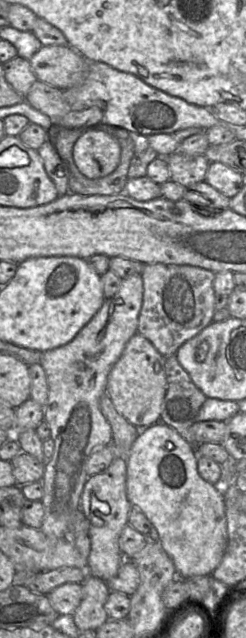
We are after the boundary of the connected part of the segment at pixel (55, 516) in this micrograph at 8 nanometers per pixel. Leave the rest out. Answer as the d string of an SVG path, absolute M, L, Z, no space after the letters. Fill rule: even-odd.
M134 274L125 279L122 279L118 292L111 298L105 299L102 307L96 312L91 320L78 332L78 334L74 337L72 341L64 346L47 350L45 352L42 352L41 354L40 365L45 371L48 384L48 400L44 407L44 421L46 421L49 425L51 430L50 438L52 438L52 440L54 441L54 452L52 457L49 460L45 461L45 472L41 480L43 485L43 497L41 499L41 502L44 507L44 517L40 530L48 537L69 538L69 520L71 514L76 509L81 508L81 495L84 485L88 479L88 475L86 473L86 461L95 449L102 446L112 445L112 429L110 423L104 417L100 410L100 399L106 393L106 385L109 372L122 355L122 352L128 341L138 332L138 319L143 302L143 291L144 287L141 274Z

